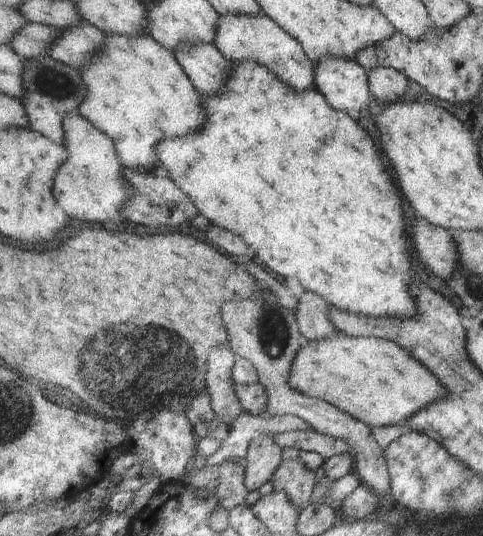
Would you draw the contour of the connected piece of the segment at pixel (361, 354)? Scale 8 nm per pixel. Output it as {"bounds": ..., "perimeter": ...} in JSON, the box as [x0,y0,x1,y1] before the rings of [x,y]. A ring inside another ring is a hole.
{"bounds":[288,336,448,427],"perimeter":[[[327,336],[323,339],[307,342],[300,347],[288,379],[289,385],[312,398],[319,398],[341,408],[355,419],[374,427],[402,425],[413,414],[425,406],[448,398],[448,388],[433,375],[418,359],[415,359],[405,348],[399,347],[388,339],[375,336]]]}

